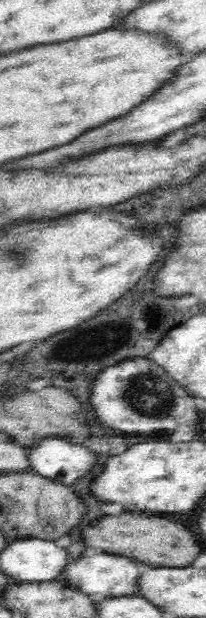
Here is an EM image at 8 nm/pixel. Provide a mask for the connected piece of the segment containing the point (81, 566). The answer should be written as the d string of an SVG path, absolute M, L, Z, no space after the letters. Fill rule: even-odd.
M89 551L87 555L70 559L53 580L60 581L65 587L86 595L93 602L100 602L105 598L134 595L138 573L139 569L135 563L131 563L131 559L123 559L106 552Z

